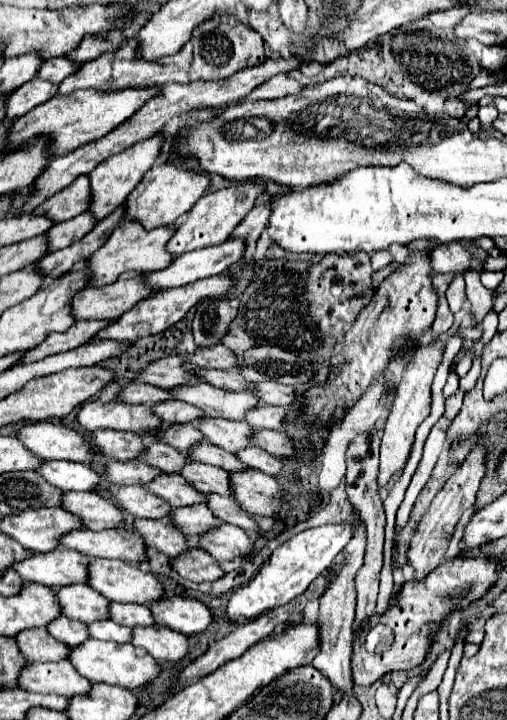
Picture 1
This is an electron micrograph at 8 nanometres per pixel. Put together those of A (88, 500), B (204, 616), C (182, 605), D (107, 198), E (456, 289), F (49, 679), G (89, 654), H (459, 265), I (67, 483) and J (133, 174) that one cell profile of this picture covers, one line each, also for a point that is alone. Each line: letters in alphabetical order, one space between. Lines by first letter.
A
B C
D J
E
F
G
H
I

